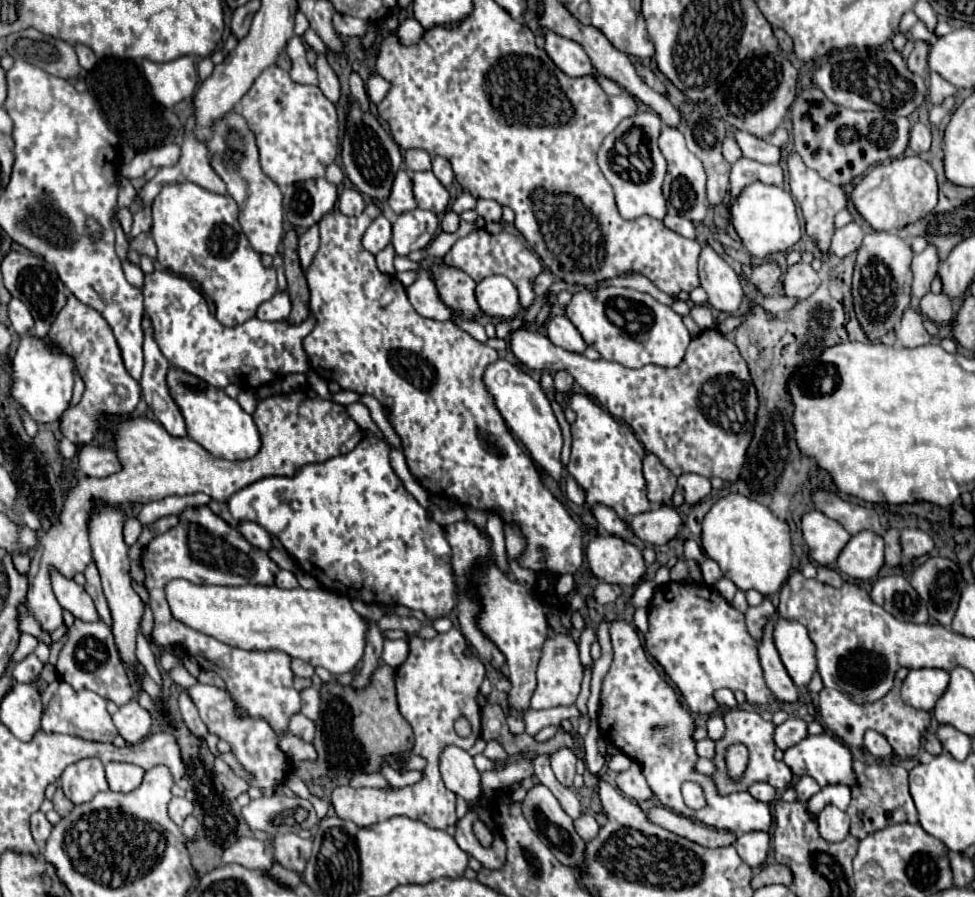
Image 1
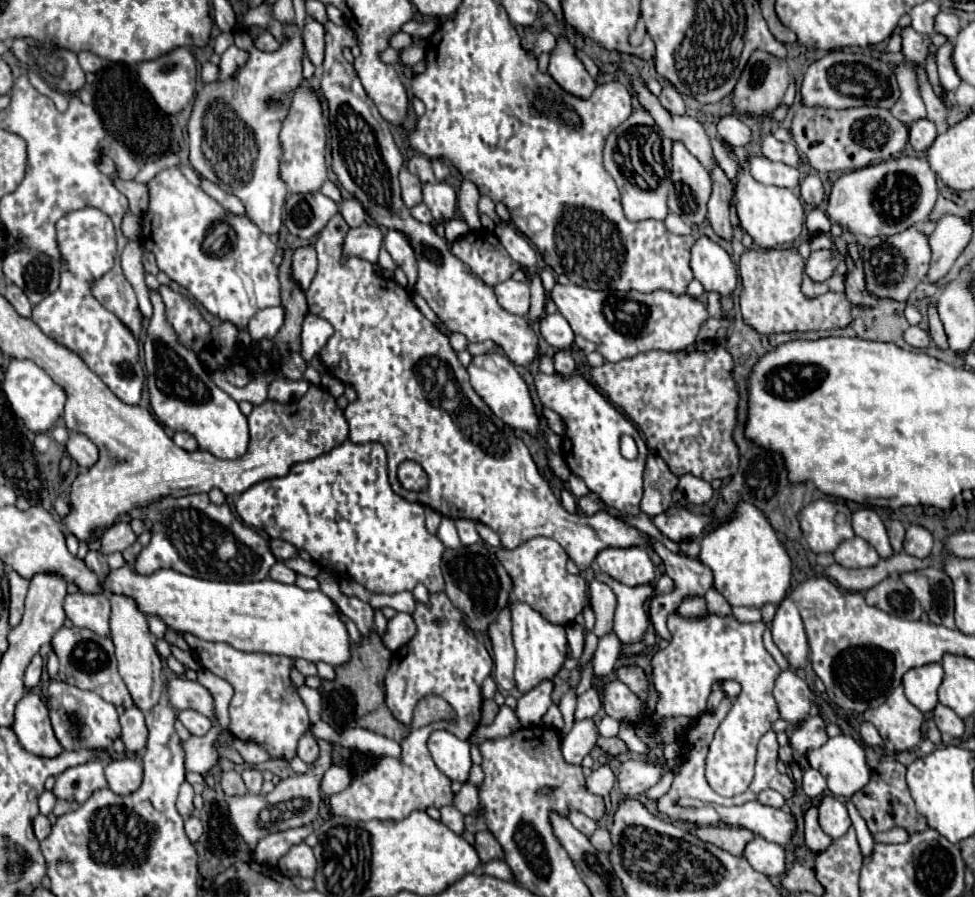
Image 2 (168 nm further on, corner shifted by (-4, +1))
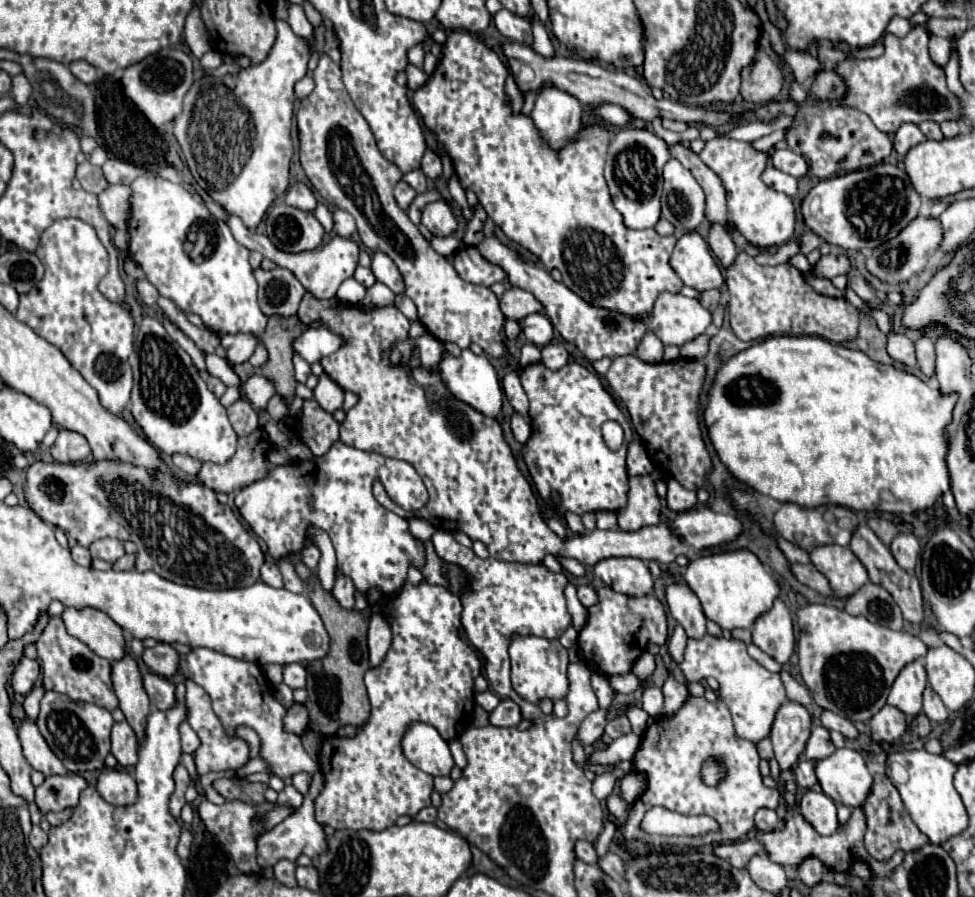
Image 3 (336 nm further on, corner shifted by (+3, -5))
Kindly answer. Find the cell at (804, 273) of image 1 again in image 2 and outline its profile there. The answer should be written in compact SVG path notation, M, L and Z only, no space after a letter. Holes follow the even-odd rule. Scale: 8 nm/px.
M827 249L813 251L809 255L809 259L805 261L805 273L809 275L811 281L821 283L833 275L835 265L837 265L837 257L831 251L827 251Z

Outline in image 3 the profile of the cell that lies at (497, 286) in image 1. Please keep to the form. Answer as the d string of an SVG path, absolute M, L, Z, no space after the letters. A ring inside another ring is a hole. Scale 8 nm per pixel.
M510 287L500 297L500 309L506 319L524 319L526 315L542 311L542 303L532 293L522 291L518 287Z

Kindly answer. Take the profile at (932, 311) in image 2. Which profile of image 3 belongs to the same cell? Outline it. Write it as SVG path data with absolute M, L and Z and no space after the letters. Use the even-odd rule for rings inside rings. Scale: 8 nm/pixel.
M926 335L922 339L916 341L916 359L918 359L918 367L926 377L934 375L934 343L932 339L928 339Z

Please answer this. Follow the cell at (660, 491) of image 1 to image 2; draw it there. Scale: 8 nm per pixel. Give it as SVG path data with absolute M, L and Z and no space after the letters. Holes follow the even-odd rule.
M655 453L647 457L643 479L645 479L645 495L641 501L641 509L647 515L655 517L657 513L663 513L665 509L669 509L671 493L677 487L679 479L669 471L667 463Z

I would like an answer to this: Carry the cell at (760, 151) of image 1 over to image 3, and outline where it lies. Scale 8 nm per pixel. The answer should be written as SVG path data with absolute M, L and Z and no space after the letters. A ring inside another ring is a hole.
M784 149L784 151L774 151L772 153L772 165L792 177L804 177L806 171L808 171L808 163L802 155L790 151L790 149Z

